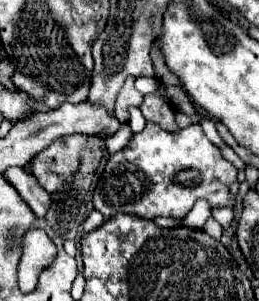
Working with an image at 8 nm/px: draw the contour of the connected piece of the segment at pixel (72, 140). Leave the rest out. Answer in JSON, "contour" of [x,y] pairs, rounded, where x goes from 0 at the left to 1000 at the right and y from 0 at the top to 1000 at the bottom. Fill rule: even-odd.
{"contour":[[[336,445],[243,452],[127,525],[120,571],[181,638],[228,638],[259,605],[282,605],[328,478],[344,478]]]}

